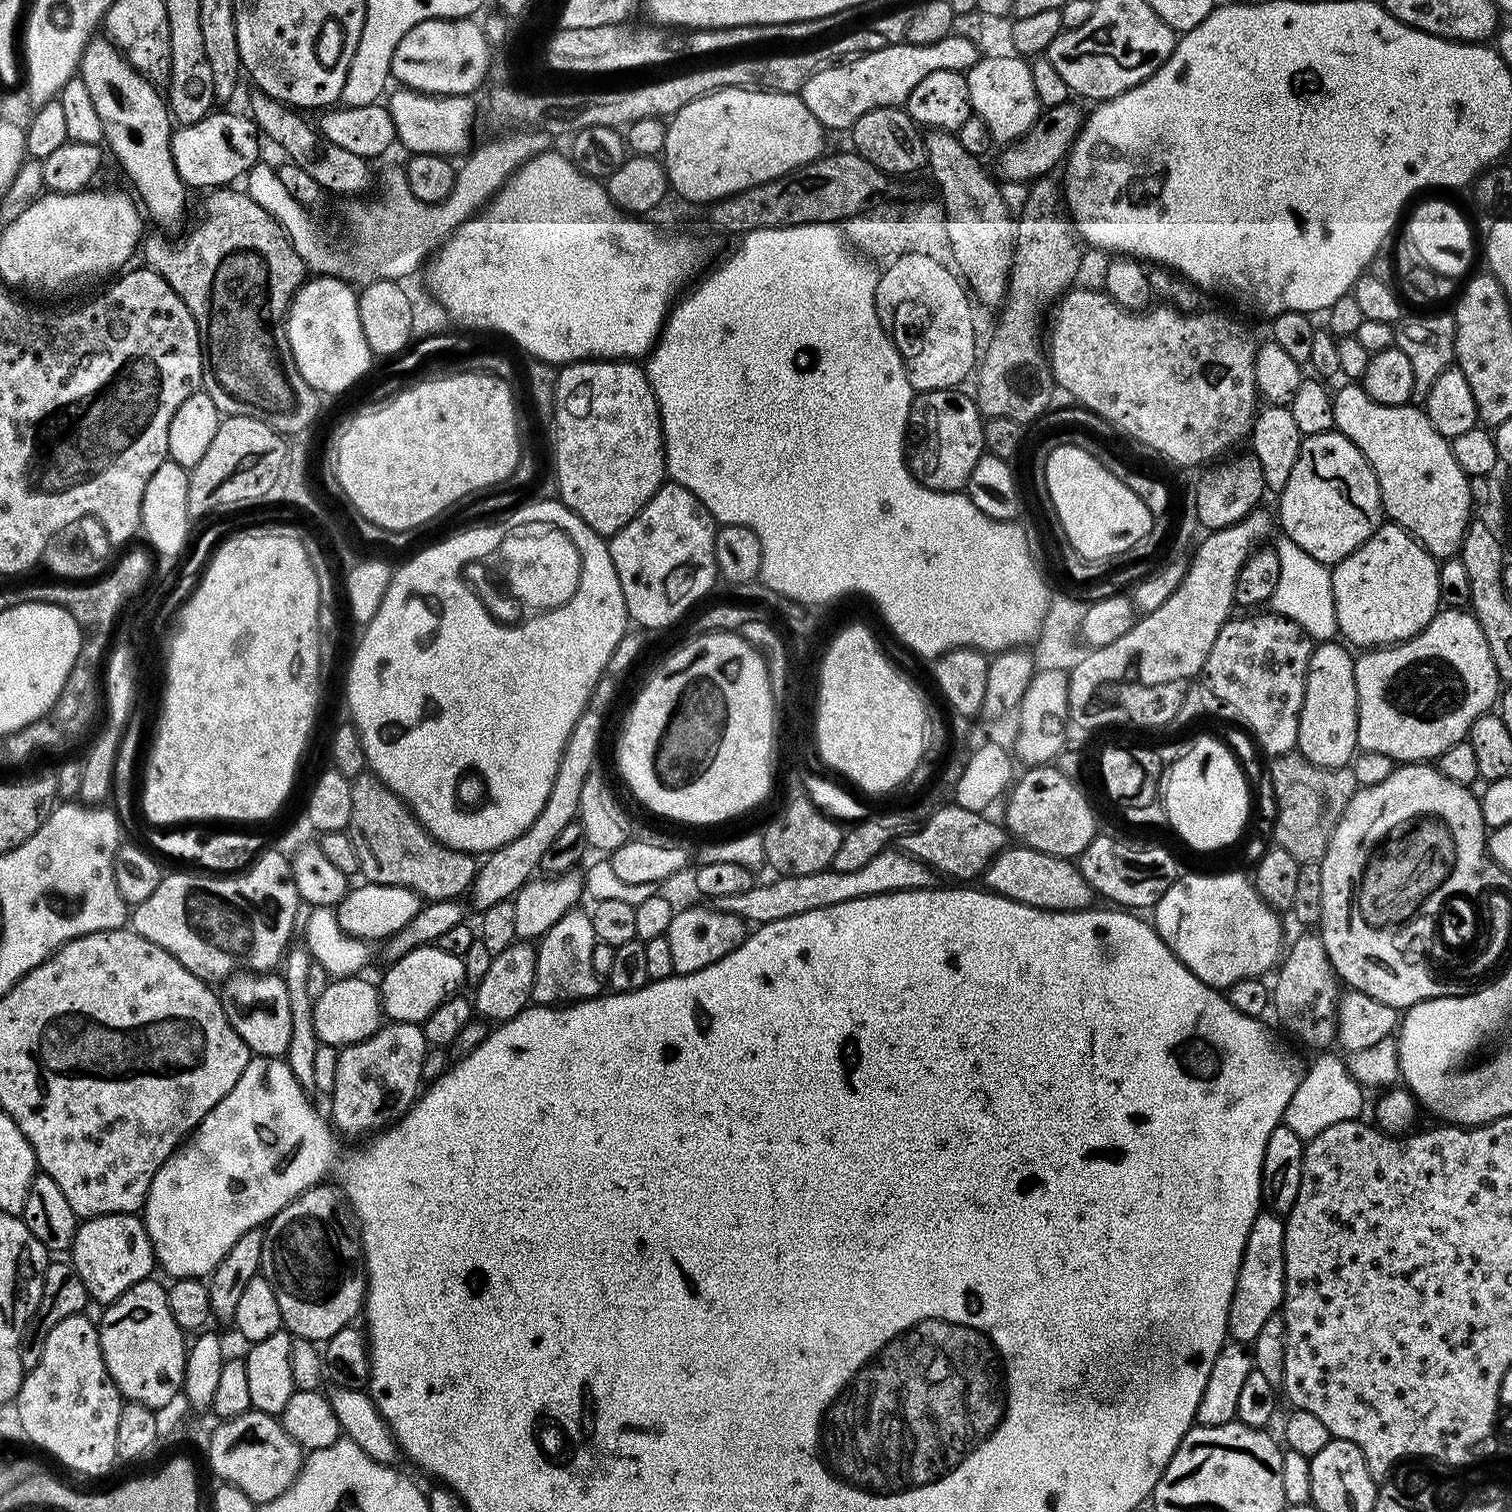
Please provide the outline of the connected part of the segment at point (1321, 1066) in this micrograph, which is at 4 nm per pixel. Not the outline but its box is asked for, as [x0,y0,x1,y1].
[1282,1050,1365,1141]

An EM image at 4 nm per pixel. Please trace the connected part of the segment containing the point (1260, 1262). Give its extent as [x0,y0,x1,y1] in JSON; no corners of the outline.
[1228,1210,1284,1345]

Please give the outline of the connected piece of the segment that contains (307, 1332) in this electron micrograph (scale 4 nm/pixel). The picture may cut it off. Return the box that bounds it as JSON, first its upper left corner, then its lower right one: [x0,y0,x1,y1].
[260,1186,368,1342]

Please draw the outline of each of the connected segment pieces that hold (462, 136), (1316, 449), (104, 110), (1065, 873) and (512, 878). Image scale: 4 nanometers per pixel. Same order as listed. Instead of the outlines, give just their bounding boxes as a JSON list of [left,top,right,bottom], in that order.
[[386,88,476,158],[1278,430,1385,566],[78,36,188,226],[982,846,1094,912],[470,678,612,910]]

